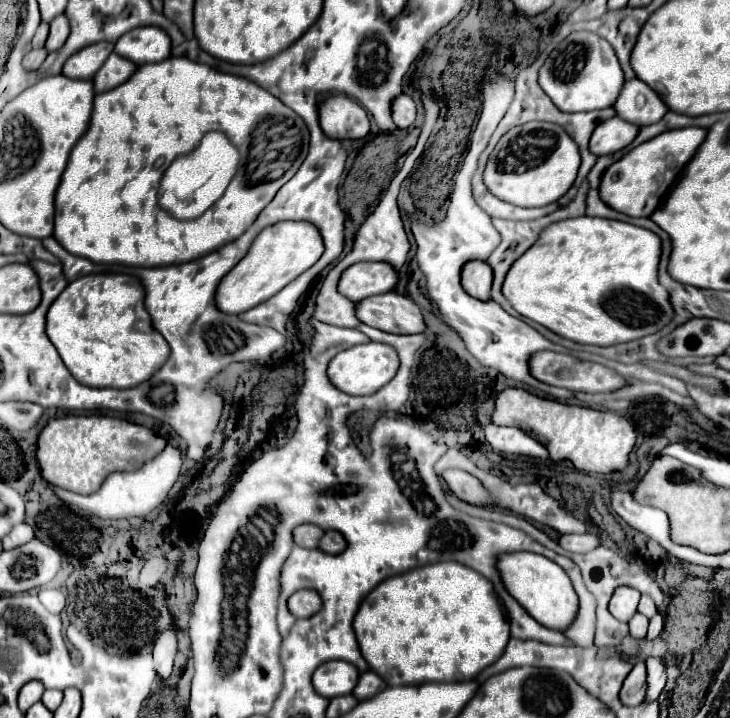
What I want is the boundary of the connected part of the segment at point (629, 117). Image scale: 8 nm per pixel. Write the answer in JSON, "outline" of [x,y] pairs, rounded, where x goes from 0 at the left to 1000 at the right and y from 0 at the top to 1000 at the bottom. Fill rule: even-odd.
{"outline":[[[862,110],[853,116],[853,127],[840,143],[840,152],[845,155],[845,163],[875,177],[900,171],[916,155],[914,146],[905,143],[903,132],[897,132],[897,127],[892,127],[875,110]]]}

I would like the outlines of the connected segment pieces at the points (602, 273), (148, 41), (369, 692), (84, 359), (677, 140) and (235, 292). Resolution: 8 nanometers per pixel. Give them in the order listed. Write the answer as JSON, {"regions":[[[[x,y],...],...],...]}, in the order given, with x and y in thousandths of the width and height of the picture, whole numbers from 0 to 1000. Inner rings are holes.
{"regions":[[[[788,302],[755,311],[695,377],[689,411],[700,428],[796,481],[842,481],[900,464],[919,444],[914,405],[900,391],[905,333],[873,313]]],[[[185,38],[160,54],[158,74],[171,82],[179,82],[185,91],[215,88],[218,82],[229,82],[234,77],[234,57],[232,57],[229,46],[218,38]]],[[[500,935],[500,937],[495,937],[492,951],[489,951],[489,957],[484,960],[484,968],[486,968],[492,976],[497,976],[497,974],[505,974],[505,971],[516,968],[516,965],[525,962],[527,957],[530,957],[530,951],[527,951],[519,940],[514,940],[511,935]]],[[[136,380],[97,391],[64,436],[64,467],[95,519],[119,539],[174,542],[204,528],[232,497],[232,481],[210,458],[188,386]]],[[[938,177],[938,180],[922,180],[911,182],[873,205],[867,205],[862,213],[856,213],[848,224],[842,224],[837,233],[829,235],[821,258],[821,274],[823,280],[862,302],[889,302],[892,294],[903,286],[905,274],[914,269],[916,258],[927,249],[927,241],[936,235],[941,221],[952,216],[958,208],[958,199],[968,191],[968,180],[963,177]],[[925,238],[922,249],[914,252],[911,241]]],[[[388,308],[360,319],[341,352],[303,389],[295,422],[311,439],[330,439],[382,408],[393,394],[418,380],[442,355],[442,336],[432,313],[415,308]]]]}

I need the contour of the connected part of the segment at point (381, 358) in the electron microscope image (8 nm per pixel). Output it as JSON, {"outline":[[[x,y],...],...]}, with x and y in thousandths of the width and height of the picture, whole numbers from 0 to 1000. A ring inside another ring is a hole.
{"outline":[[[500,478],[462,492],[451,503],[448,525],[464,545],[473,545],[475,550],[508,550],[519,545],[527,533],[533,533],[541,525],[544,514],[547,497],[541,494],[541,489],[536,489],[536,483],[530,483],[527,478]]]}

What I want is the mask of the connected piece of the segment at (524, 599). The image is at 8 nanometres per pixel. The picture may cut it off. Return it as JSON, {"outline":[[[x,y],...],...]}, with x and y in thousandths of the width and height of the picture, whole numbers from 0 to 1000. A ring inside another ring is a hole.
{"outline":[[[725,767],[686,770],[681,776],[681,795],[686,801],[686,809],[695,826],[703,834],[708,834],[708,840],[719,851],[725,851],[738,868],[760,879],[771,879],[782,870],[790,854],[790,829],[777,798],[763,784],[749,781],[747,776],[736,770],[725,770]]]}

